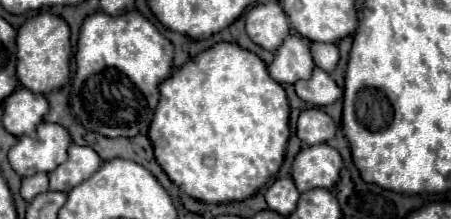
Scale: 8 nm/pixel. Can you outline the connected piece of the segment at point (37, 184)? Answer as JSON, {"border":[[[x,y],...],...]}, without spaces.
{"border":[[[40,173],[40,175],[32,175],[32,177],[24,177],[22,179],[22,199],[24,201],[32,201],[36,195],[48,191],[48,175]]]}

